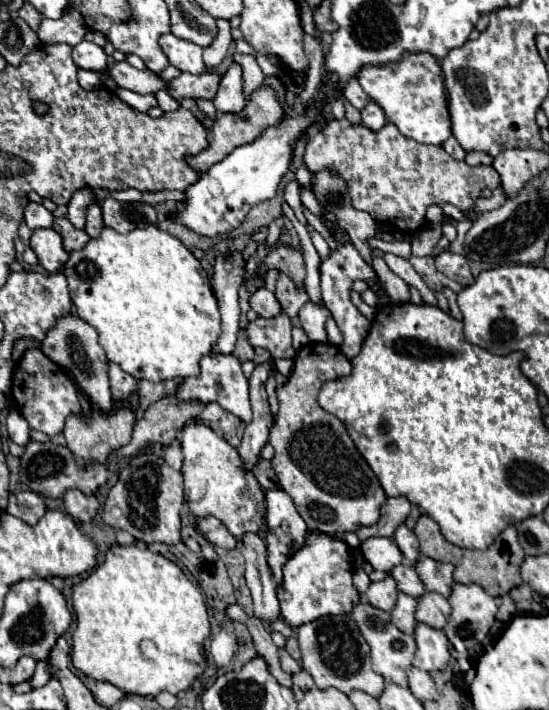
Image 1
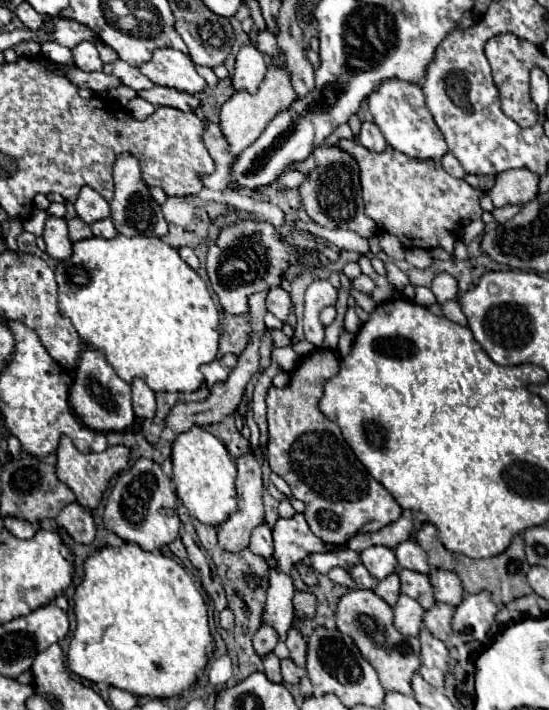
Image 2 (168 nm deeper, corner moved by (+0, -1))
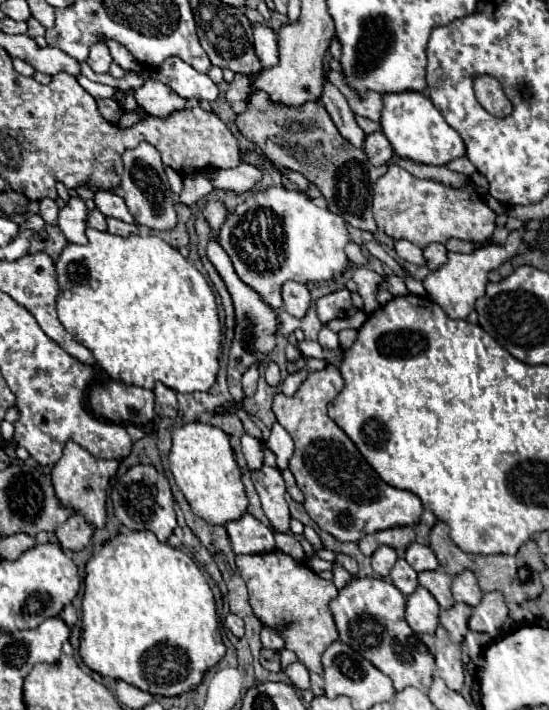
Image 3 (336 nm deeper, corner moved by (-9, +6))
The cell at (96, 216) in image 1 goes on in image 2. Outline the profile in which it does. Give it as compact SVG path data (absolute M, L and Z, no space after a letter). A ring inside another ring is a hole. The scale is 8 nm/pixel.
M109 218L93 222L91 230L93 230L93 236L101 236L101 238L115 238L117 236L117 230Z

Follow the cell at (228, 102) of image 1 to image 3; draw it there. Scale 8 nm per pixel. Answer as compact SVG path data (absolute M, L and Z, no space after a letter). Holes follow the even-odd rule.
M254 23L254 49L266 69L278 65L278 37L272 27Z

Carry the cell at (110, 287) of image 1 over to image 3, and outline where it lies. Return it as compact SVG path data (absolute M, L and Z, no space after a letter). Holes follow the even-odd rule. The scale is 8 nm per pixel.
M88 229L86 237L86 245L68 243L60 253L60 259L54 263L60 287L56 311L64 329L92 351L96 363L114 381L150 391L158 381L180 393L208 391L218 373L222 327L216 297L202 273L198 273L174 247L164 243L160 237L130 235L124 239L96 229Z

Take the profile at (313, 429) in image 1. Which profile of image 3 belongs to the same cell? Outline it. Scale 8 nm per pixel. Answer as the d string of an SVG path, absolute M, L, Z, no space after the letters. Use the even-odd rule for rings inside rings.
M328 365L322 371L310 371L294 397L282 393L274 397L272 409L276 419L296 445L294 457L290 459L290 471L306 497L304 509L322 531L334 535L338 541L356 543L374 531L418 525L424 511L422 501L410 491L400 491L384 483L348 435L326 415L328 403L342 391L342 385L344 381L338 367Z

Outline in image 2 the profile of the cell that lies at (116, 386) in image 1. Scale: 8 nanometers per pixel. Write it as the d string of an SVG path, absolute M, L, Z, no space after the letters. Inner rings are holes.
M143 380L131 382L131 400L133 412L137 418L151 418L155 412L155 394Z

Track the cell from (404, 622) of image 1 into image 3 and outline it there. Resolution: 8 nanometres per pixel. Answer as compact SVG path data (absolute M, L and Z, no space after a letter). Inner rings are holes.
M418 587L412 595L408 595L406 621L408 621L410 629L414 629L414 633L434 635L434 631L438 627L438 615L440 615L440 605L430 595L428 589Z

